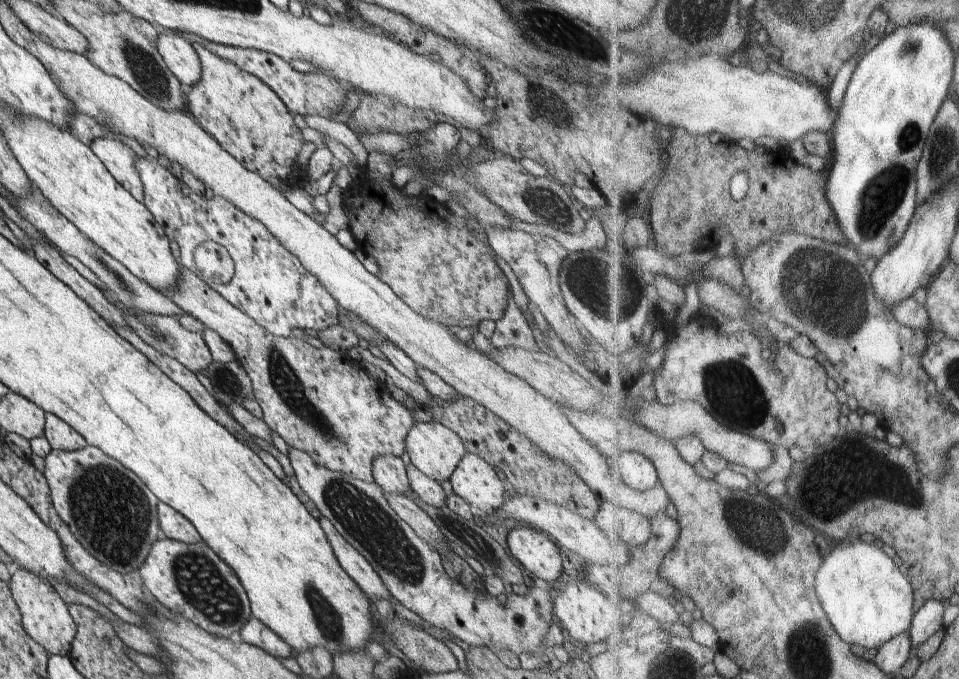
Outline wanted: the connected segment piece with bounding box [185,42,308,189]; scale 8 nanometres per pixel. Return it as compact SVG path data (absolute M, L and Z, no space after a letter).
M192 42L192 48L200 58L200 80L192 84L190 92L185 94L185 110L191 112L199 126L202 126L244 168L258 174L276 189L279 189L282 184L295 187L300 180L307 183L306 171L298 164L298 152L305 144L304 138L300 128L294 124L294 115L289 112L284 102L260 78L216 56L206 46Z

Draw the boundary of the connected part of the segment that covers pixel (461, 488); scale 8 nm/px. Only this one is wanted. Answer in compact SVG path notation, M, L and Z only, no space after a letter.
M467 453L449 479L454 493L470 506L492 515L504 504L503 482L486 460Z

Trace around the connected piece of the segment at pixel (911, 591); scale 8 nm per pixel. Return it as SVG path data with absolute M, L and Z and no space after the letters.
M852 540L846 546L834 547L826 557L824 568L818 572L818 596L844 640L852 645L860 644L864 648L882 649L888 642L895 640L896 636L911 632L918 614L918 610L914 610L917 595L912 578L900 570L896 560L884 548L864 540Z

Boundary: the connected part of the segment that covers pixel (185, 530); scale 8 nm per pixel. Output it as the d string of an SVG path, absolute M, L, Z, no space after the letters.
M164 502L158 504L158 518L160 518L161 536L185 544L200 542L200 534L196 532L196 528L184 516L180 516L180 512L168 508L168 504Z

